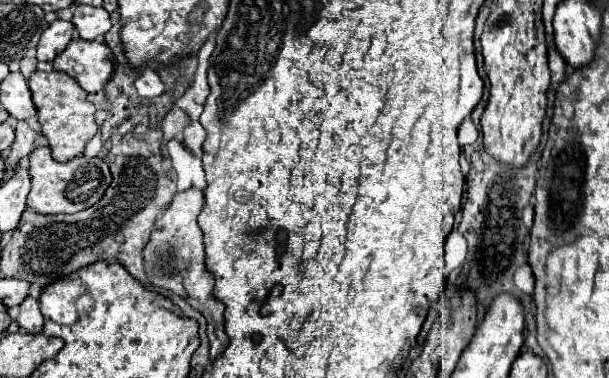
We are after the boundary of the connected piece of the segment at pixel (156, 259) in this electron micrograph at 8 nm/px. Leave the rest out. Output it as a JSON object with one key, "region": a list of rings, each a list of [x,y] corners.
{"region":[[[190,187],[188,191],[176,193],[168,211],[156,221],[148,245],[144,247],[146,275],[152,285],[170,289],[182,295],[194,309],[198,309],[208,321],[208,339],[210,339],[210,361],[218,359],[228,347],[228,335],[224,331],[224,305],[218,299],[212,299],[212,271],[204,267],[204,243],[200,235],[200,225],[196,223],[200,211],[204,209],[204,195],[200,189]]]}

